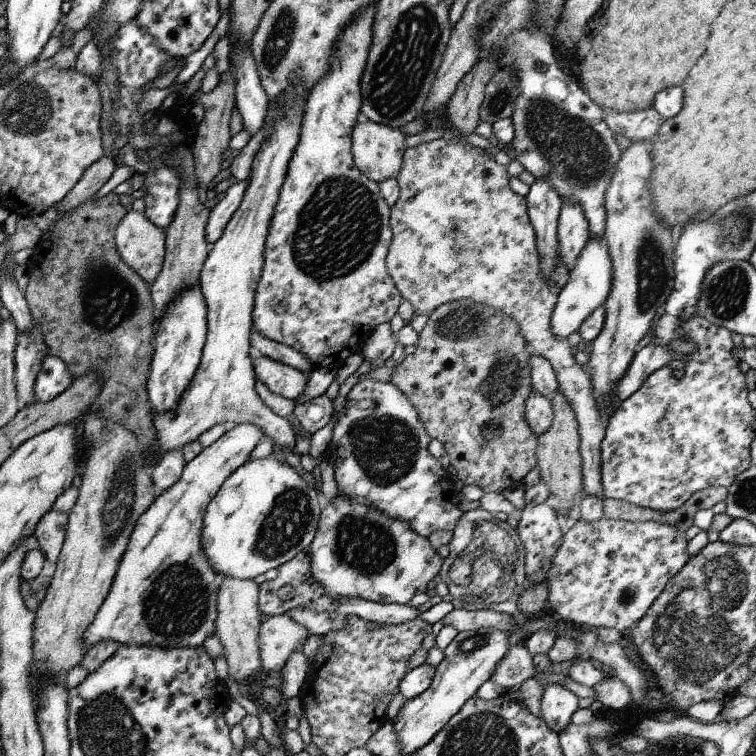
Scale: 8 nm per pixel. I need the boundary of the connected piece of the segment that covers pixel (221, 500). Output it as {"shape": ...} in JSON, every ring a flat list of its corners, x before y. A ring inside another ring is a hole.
{"shape":[[273,455,246,461,210,501,204,518,201,543,209,563,221,577,253,580,270,568,278,568,285,562,292,561,298,553,308,549,316,536,321,511,317,490,310,488,294,468,277,461]]}

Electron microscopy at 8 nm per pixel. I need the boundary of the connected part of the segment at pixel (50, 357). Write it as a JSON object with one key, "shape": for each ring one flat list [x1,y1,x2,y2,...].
{"shape":[[46,353,33,386,35,400,41,403,53,401,64,393,73,382,74,376,69,370,68,364,58,355]]}

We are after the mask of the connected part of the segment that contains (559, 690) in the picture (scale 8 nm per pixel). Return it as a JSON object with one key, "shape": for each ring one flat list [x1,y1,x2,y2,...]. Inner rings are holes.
{"shape":[[544,684,541,696,541,719,560,734,571,722,578,709,578,697,560,685]]}

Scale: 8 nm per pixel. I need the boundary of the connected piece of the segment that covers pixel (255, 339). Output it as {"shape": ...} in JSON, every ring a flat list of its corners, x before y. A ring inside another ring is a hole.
{"shape":[[254,327,251,329,250,344,252,348,256,348,256,350,260,350,264,356,287,364,300,372,309,371,309,374,311,373,313,370,312,364,302,356,302,353,285,344,262,336,262,333,258,332]]}

